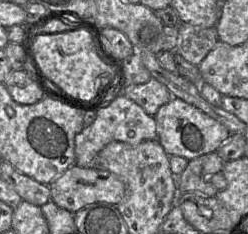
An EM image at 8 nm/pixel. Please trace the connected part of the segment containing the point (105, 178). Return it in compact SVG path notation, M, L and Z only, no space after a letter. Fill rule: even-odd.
M76 164L49 184L51 200L71 213L93 203L117 205L125 195L125 184L115 174Z

